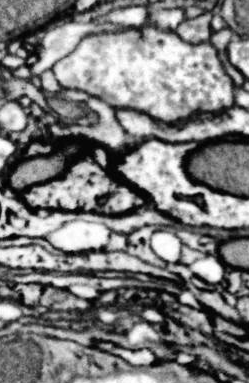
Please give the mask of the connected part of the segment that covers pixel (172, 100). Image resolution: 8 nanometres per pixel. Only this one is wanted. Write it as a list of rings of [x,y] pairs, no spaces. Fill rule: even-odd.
[[[143,26],[141,30],[127,28],[123,32],[105,32],[105,34],[87,36],[79,42],[79,46],[69,56],[61,58],[53,66],[53,72],[63,88],[83,90],[89,96],[97,96],[105,100],[113,108],[131,108],[149,114],[153,120],[165,124],[175,124],[199,112],[217,114],[233,106],[233,80],[225,74],[217,58],[217,50],[209,42],[189,44],[181,40],[175,32],[163,32],[153,26]]]

